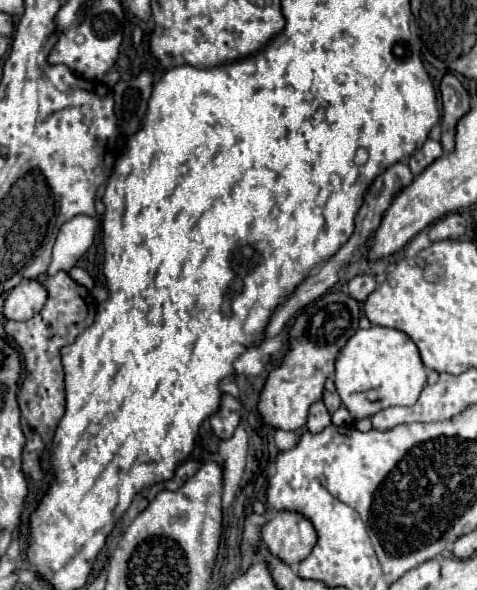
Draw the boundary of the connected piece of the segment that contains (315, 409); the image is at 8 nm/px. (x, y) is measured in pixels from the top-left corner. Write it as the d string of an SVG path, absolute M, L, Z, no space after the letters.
M317 401L311 405L309 409L309 419L307 419L307 431L309 433L319 433L323 431L325 427L331 425L331 415L327 413L323 401Z

